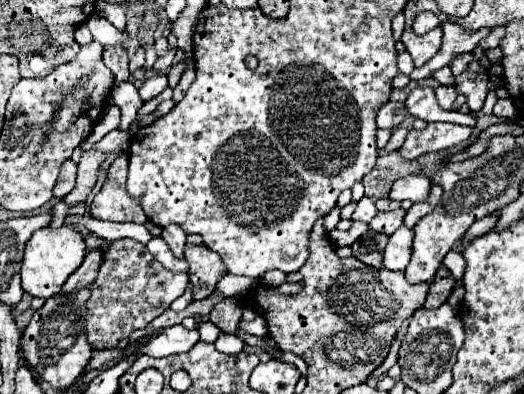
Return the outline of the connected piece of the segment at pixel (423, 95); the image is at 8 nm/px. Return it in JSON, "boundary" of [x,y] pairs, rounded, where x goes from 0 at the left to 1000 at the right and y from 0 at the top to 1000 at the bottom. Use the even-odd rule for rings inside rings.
{"boundary":[[[794,223],[782,234],[782,244],[775,249],[775,274],[782,279],[786,294],[802,299],[802,305],[813,305],[813,310],[832,310],[832,305],[844,305],[844,310],[866,310],[866,315],[889,315],[889,320],[905,320],[908,315],[908,299],[905,289],[878,289],[878,284],[855,284],[855,279],[844,279],[832,259],[832,244],[828,244],[828,228],[824,223]]]}

